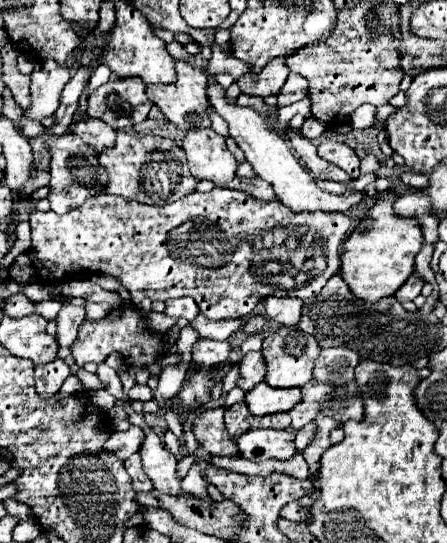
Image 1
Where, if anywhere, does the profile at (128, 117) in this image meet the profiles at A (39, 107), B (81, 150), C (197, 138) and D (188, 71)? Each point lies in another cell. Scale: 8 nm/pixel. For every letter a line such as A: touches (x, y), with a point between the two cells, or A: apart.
A: apart
B: apart
C: apart
D: touches (147, 96)

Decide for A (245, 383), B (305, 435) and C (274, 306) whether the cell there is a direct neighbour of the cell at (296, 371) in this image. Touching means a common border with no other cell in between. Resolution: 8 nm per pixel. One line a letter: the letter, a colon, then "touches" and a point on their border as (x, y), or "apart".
A: touches (265, 363)
B: apart
C: touches (287, 325)

